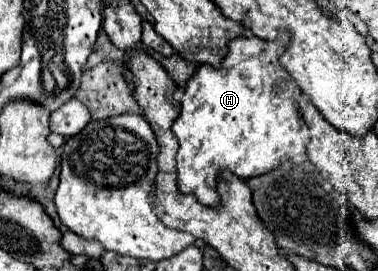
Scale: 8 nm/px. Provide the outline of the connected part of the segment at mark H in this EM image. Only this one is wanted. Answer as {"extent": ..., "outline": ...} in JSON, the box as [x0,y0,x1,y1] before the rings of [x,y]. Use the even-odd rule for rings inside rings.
{"extent":[171,34,309,206],"outline":[[[285,34],[273,42],[239,36],[229,44],[229,54],[219,70],[203,64],[189,78],[181,112],[171,126],[179,140],[177,186],[183,194],[194,193],[201,204],[217,206],[219,172],[229,170],[249,180],[271,172],[293,156],[305,154],[309,130],[301,120],[293,94],[299,92],[299,86],[279,62],[285,46]]]}

